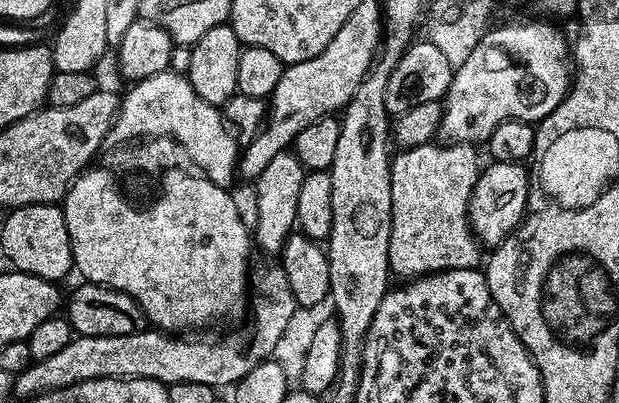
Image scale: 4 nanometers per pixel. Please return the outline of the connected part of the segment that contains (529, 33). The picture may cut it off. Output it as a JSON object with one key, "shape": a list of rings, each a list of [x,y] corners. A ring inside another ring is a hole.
{"shape":[[[534,20],[531,24],[506,24],[503,28],[491,27],[486,36],[465,59],[464,64],[454,69],[454,77],[450,83],[450,88],[446,91],[444,103],[442,105],[442,121],[438,127],[438,136],[447,144],[473,144],[482,146],[489,141],[492,130],[496,130],[496,126],[500,126],[500,122],[505,120],[528,120],[531,122],[541,122],[548,114],[552,114],[552,110],[556,110],[556,106],[562,104],[562,99],[566,97],[567,92],[572,87],[572,68],[568,63],[568,40],[562,37],[562,32],[554,24],[545,24],[542,20]]]}

